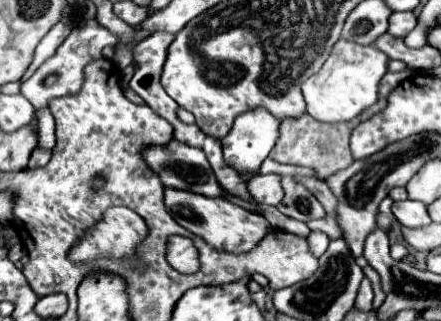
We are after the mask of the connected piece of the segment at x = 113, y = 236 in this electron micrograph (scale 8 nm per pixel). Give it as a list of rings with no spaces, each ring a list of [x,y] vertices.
[[[108,208],[104,212],[104,218],[92,230],[88,230],[84,238],[70,250],[70,258],[74,262],[86,262],[92,258],[130,258],[130,254],[134,254],[134,248],[142,242],[142,238],[146,238],[146,230],[146,222],[130,208]]]

